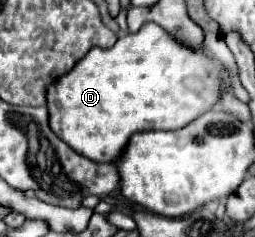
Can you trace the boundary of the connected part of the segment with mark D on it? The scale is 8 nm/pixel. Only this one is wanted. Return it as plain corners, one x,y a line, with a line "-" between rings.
145,23
137,33
127,33
117,39
113,47
93,47
75,67
47,85
47,111
49,127
71,149
91,161
113,163
119,149
125,147
129,137
137,131
153,129
179,129
189,121
209,111
217,103
217,89
221,83
221,67
205,51
185,49
173,41
155,23

